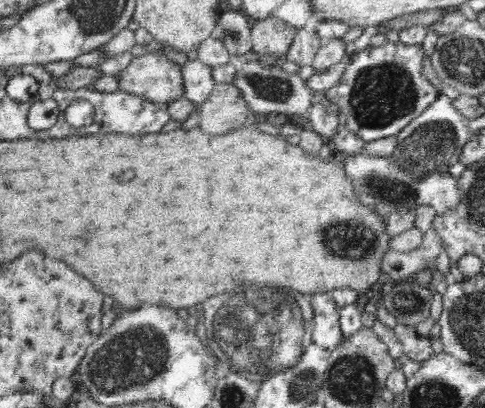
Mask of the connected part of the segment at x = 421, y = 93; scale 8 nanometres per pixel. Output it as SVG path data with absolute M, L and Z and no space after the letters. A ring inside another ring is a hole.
M409 44L409 66L371 66L369 54L361 52L365 66L351 66L351 57L339 84L325 90L325 98L339 106L339 125L364 142L395 136L438 96L429 78L423 76L422 45Z

